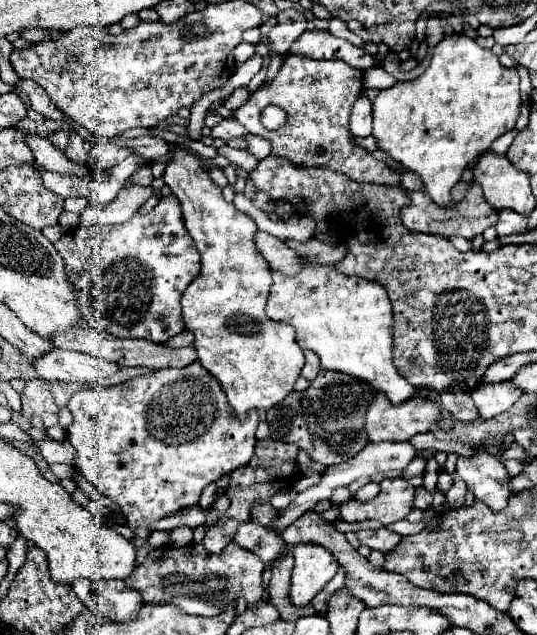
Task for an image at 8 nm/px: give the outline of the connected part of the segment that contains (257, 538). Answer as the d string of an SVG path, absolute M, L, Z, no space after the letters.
M258 522L242 524L242 528L238 528L238 532L234 534L234 544L254 552L264 562L264 566L272 566L288 552L284 540L270 528L260 526Z

